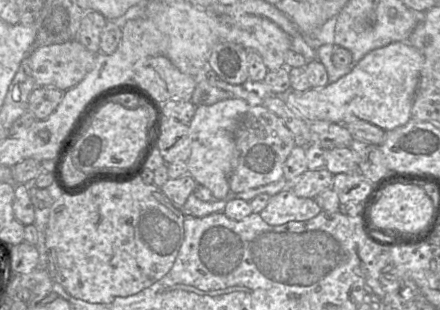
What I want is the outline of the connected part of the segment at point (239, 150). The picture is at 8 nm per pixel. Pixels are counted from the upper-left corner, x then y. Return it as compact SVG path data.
M263 105L250 106L241 117L235 131L234 164L229 175L230 193L223 199L205 201L190 195L181 207L186 216L205 217L223 213L226 203L231 199L244 199L244 195L283 178L284 163L296 147L294 136L282 119Z

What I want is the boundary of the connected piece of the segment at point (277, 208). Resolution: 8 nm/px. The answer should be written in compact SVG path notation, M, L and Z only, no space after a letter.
M283 190L269 200L259 213L270 225L281 225L291 221L306 221L321 213L322 209L314 199L302 198L291 190Z

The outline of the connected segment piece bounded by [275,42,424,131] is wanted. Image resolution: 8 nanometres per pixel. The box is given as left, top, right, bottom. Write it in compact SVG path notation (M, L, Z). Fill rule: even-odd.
M394 42L367 53L350 72L324 87L304 92L275 94L283 97L303 118L343 123L350 118L370 122L391 131L411 120L411 109L424 64L423 54L409 42Z

